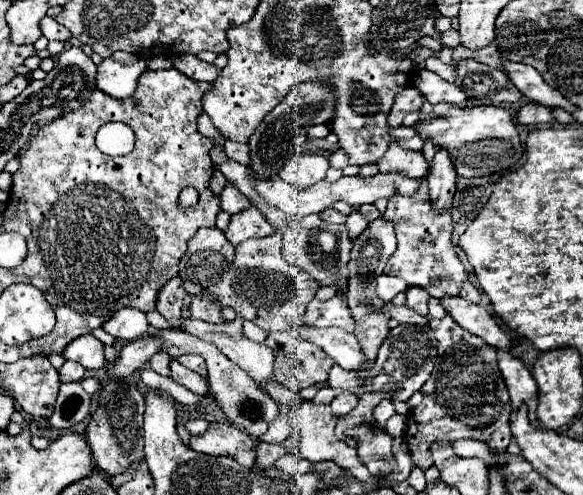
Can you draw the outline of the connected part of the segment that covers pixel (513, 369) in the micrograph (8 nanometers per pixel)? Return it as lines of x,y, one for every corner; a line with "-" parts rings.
498,350
498,366
500,366
502,378
504,378
506,386
508,386
510,400
512,400
512,410
514,412
522,404
526,404
532,398
536,398
536,394
538,394
536,380
526,370
526,366
522,364
522,360
514,358
512,354
508,354
504,350

